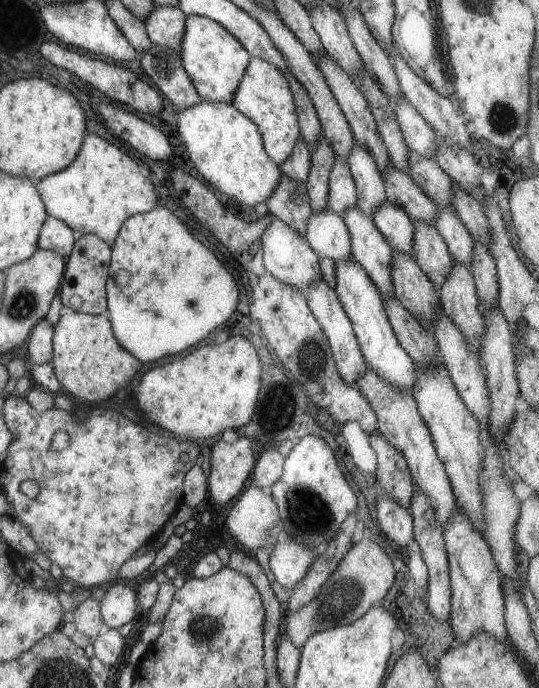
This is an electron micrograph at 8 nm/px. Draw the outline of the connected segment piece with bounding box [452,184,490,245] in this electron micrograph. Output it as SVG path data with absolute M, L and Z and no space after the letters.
M458 184L454 185L452 192L452 206L458 213L458 218L466 227L466 230L472 236L473 241L482 242L482 244L490 244L490 224L486 218L483 203L474 200L472 194L464 192Z

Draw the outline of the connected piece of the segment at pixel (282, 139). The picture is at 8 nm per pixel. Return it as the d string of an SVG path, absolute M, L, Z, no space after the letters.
M250 57L250 64L246 68L246 74L242 76L238 90L234 92L232 106L246 115L260 130L266 154L276 164L286 162L290 154L296 148L296 142L300 140L301 130L299 128L296 112L296 102L290 84L284 73L265 60Z

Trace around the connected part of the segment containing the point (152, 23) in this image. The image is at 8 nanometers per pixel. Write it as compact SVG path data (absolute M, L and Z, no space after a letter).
M176 6L156 7L144 22L146 34L153 45L170 48L180 54L187 14Z

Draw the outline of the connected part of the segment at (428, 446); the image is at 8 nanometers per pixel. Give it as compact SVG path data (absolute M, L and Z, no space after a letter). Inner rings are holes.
M370 369L362 375L362 378L358 378L356 385L377 416L378 433L404 455L413 485L420 492L424 492L426 498L430 498L434 518L440 522L442 530L445 531L446 524L450 522L450 516L454 514L457 504L444 465L434 448L430 431L418 412L413 393L398 390L396 386L390 386L390 382L384 382L382 378L378 378L378 374L374 374Z

